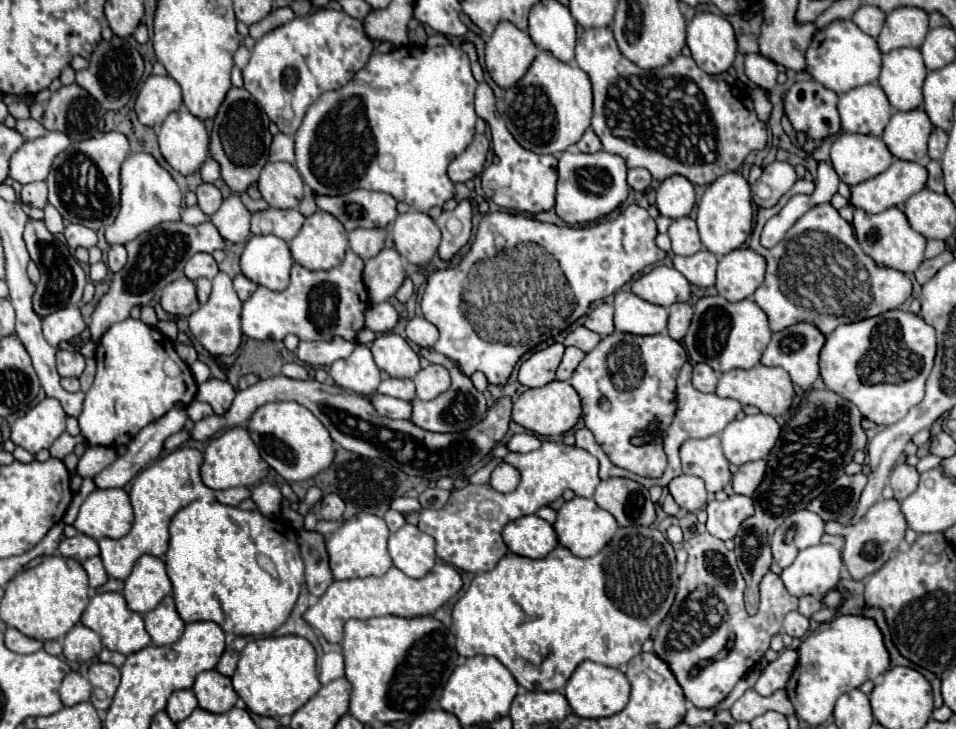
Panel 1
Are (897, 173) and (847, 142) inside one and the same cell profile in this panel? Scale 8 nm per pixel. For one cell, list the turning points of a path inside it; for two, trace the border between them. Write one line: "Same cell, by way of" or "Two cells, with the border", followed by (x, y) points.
Two cells, with the border (860, 183), (886, 171), (891, 166), (891, 163), (893, 163), (894, 158)

